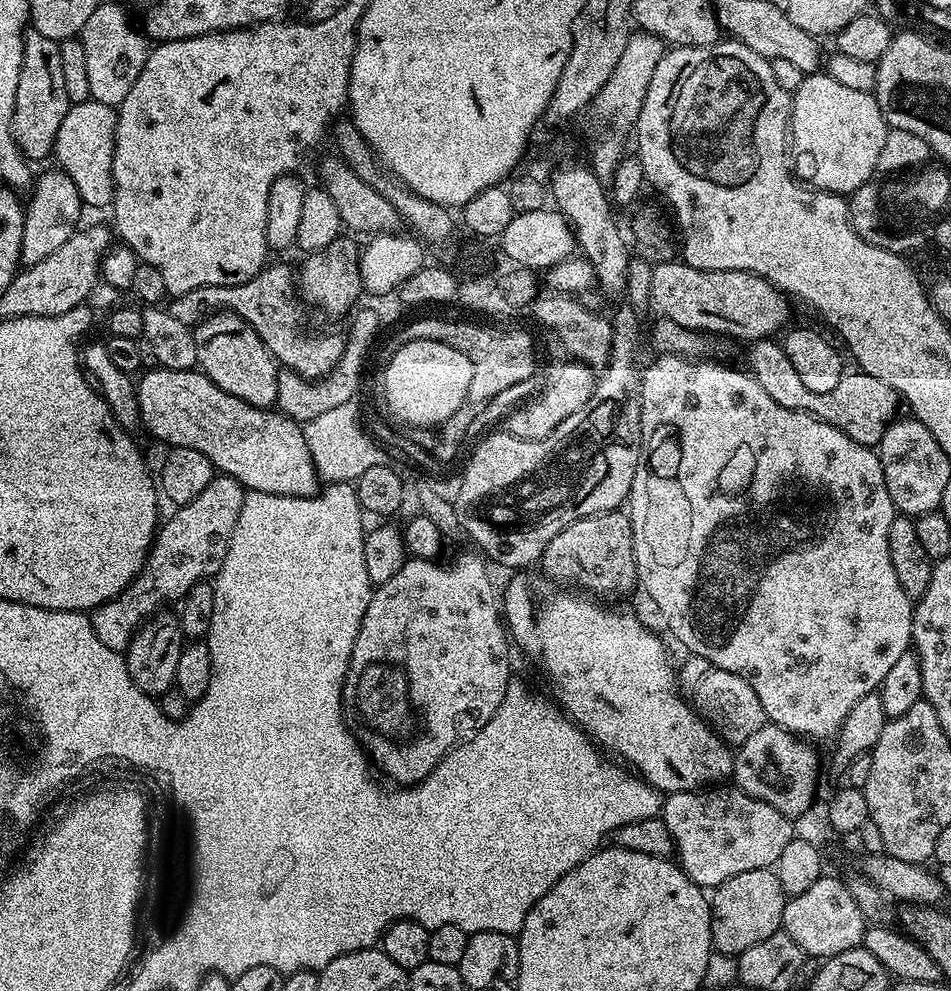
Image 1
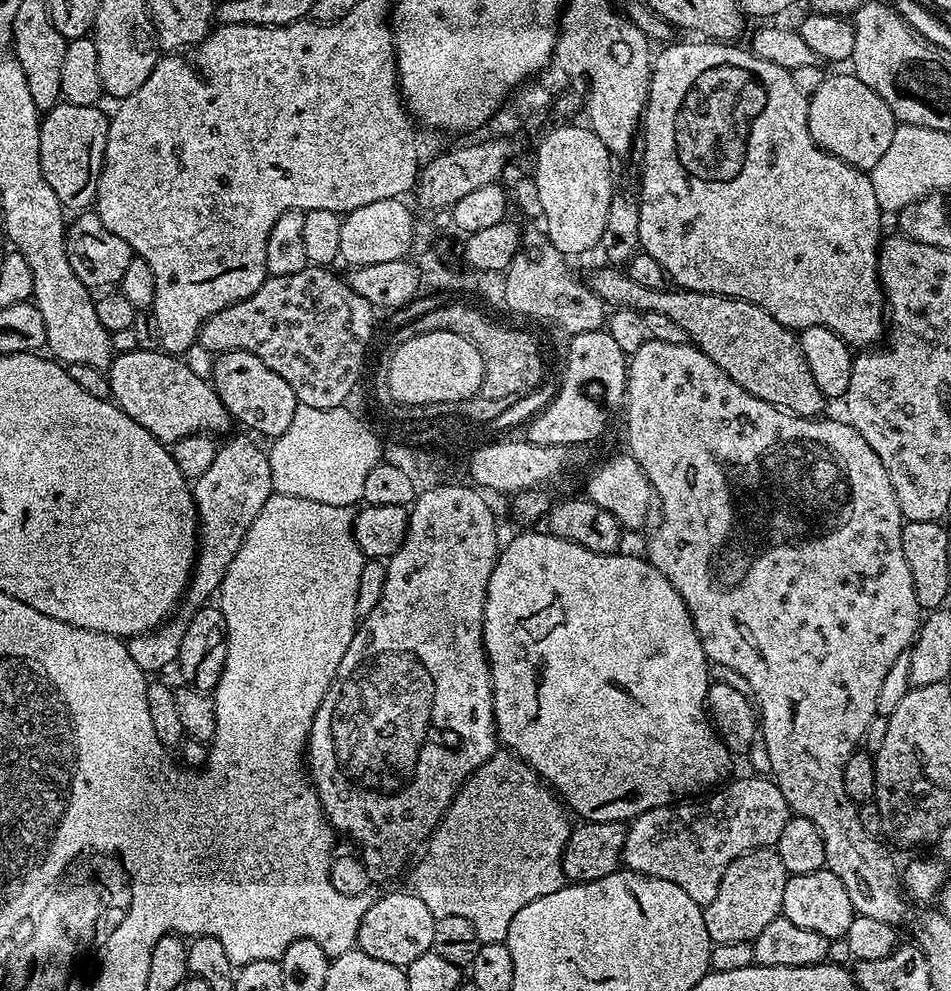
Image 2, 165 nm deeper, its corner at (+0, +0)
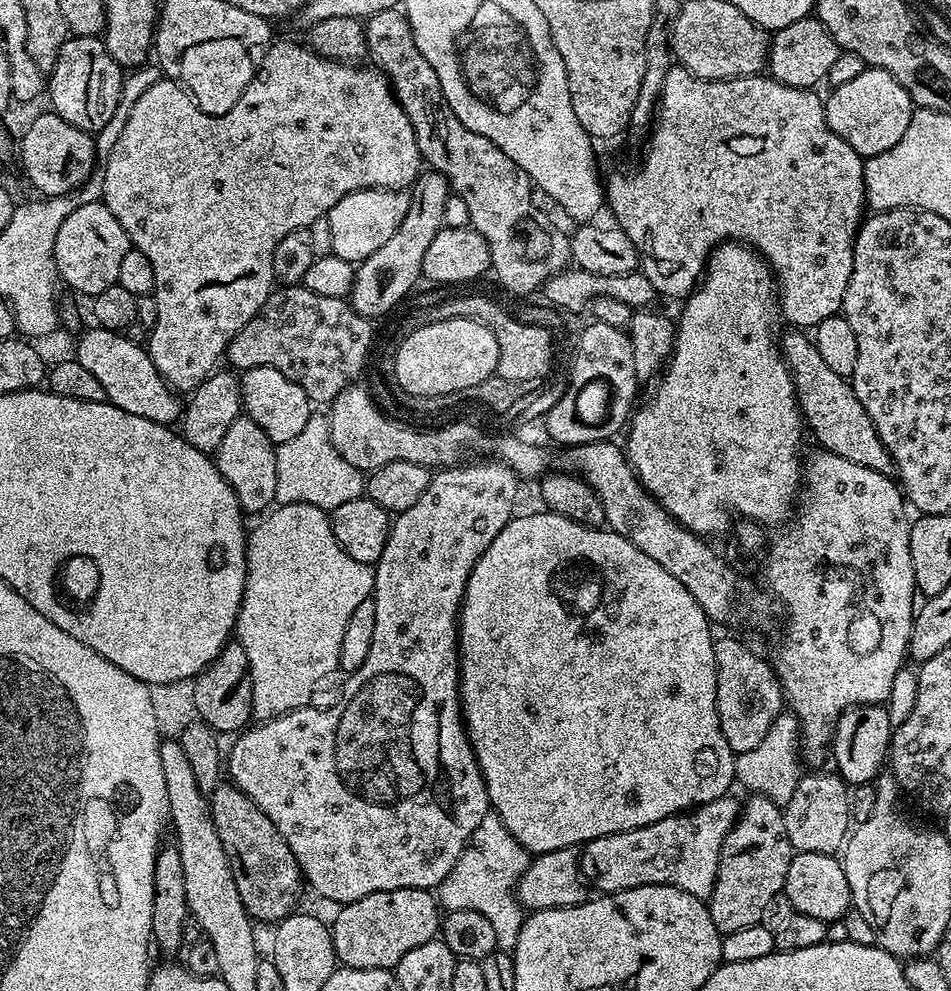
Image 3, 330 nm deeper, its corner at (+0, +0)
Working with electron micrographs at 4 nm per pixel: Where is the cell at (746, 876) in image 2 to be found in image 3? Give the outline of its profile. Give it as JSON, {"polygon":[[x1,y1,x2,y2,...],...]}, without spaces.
{"polygon":[[752,794,747,798,748,801,746,799,743,801,739,820,730,830,720,851,714,890,706,902,710,910,710,918,714,918,714,926,722,934,743,930,745,926,754,926,765,919,764,915,767,914,772,899,783,893,786,870,790,870,790,862,794,855,790,842,786,838,782,808,768,797]]}

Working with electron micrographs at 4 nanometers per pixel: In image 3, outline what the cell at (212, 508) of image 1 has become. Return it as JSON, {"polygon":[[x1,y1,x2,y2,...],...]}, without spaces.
{"polygon":[[243,414,234,422,230,422,230,430,226,430,225,436,222,437,222,446,218,446,214,459,222,478,226,478,226,482,230,482,245,513,260,512,259,514,264,514,276,504,276,487,278,486,276,445,270,438,266,438,266,430,262,430,262,426,258,426,258,422,254,422,249,416]]}

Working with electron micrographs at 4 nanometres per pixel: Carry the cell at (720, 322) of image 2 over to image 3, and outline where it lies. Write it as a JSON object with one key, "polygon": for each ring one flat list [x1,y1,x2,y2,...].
{"polygon":[[788,330,779,337,778,347,788,364,792,381,796,387,796,405,800,407,800,415,807,431,816,435,816,440,825,452,838,454,838,458,847,458,849,462,858,462,858,466,867,466,870,470,878,470,878,474,892,476,894,465,882,438,874,430,874,422,870,422,870,414,858,402,851,383,845,377,834,374,830,366,826,366,822,354,818,354,815,343,808,340,803,331]]}

